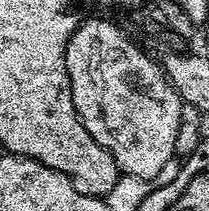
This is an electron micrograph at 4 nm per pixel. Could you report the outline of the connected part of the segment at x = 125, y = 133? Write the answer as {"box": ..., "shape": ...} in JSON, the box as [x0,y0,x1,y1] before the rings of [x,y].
{"box":[66,18,184,182],"shape":[[[90,18],[79,22],[66,45],[66,67],[72,88],[72,104],[86,131],[115,160],[121,173],[151,182],[168,160],[175,157],[176,136],[184,107],[182,97],[172,88],[161,65],[154,62],[117,26],[106,18]]]}

